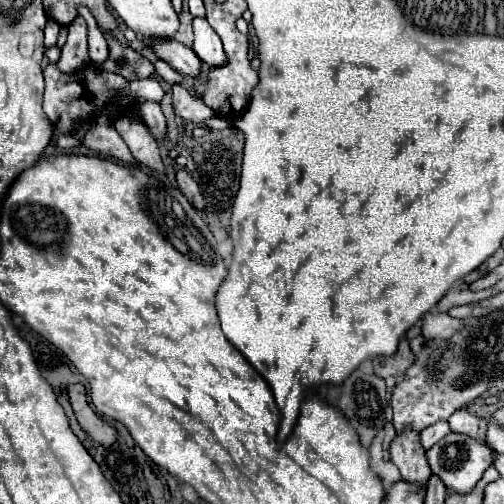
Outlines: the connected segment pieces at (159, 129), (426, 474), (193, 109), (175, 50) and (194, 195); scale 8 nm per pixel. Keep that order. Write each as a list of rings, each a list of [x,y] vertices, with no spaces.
[[[138,102],[136,106],[138,106],[140,114],[142,114],[144,124],[154,134],[154,138],[162,138],[166,134],[166,120],[162,116],[160,104],[156,104],[156,102]]]
[[[406,430],[396,436],[390,446],[390,458],[398,466],[404,482],[426,486],[426,480],[432,476],[430,466],[426,464],[424,448],[418,444],[418,432],[414,430]]]
[[[182,84],[172,86],[172,100],[176,116],[180,116],[186,122],[202,124],[206,118],[214,116],[214,112],[210,112],[210,108],[200,98],[192,98]]]
[[[148,40],[148,46],[158,54],[160,60],[168,62],[174,70],[188,76],[198,76],[200,58],[194,54],[192,48],[176,40]]]
[[[180,168],[180,170],[176,172],[176,182],[178,182],[178,188],[182,190],[182,194],[190,200],[190,204],[200,210],[200,208],[204,206],[204,196],[202,196],[198,184],[192,180],[192,176],[190,176],[186,170]]]

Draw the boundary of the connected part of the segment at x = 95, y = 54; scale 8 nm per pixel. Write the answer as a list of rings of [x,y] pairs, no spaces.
[[[78,6],[78,14],[86,20],[88,27],[88,54],[94,63],[102,64],[108,58],[109,47],[100,26],[96,24],[92,12],[84,6]]]

